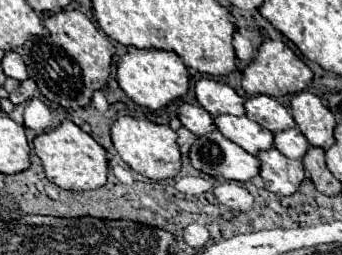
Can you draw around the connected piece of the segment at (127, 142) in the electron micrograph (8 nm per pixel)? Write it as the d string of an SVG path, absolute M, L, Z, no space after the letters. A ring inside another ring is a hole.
M117 115L111 127L111 139L121 155L121 159L137 173L153 179L153 181L165 181L175 177L181 167L183 167L183 155L177 145L177 133L169 125L157 125L151 121L127 117L127 115Z

